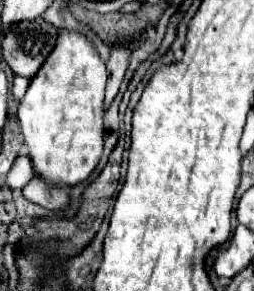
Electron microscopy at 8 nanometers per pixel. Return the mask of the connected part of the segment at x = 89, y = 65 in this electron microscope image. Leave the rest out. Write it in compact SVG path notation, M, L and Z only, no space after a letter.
M59 29L55 49L29 81L17 117L35 171L51 185L75 185L89 177L103 153L103 95L107 71L95 43L69 29Z

